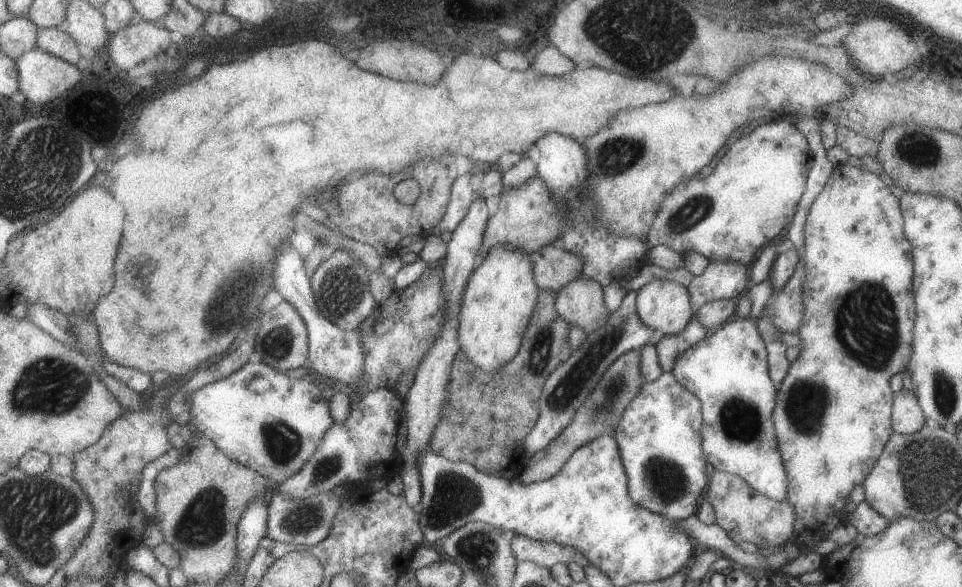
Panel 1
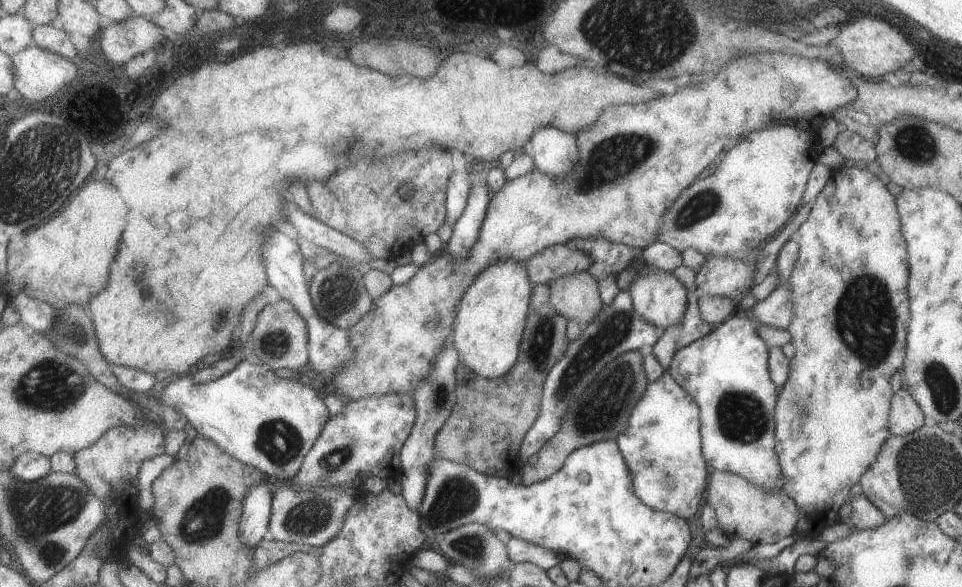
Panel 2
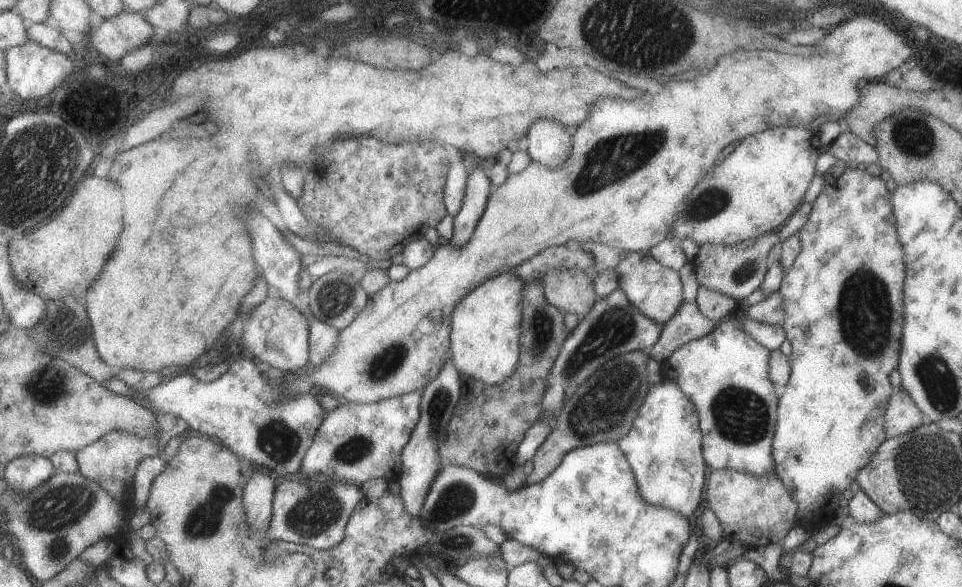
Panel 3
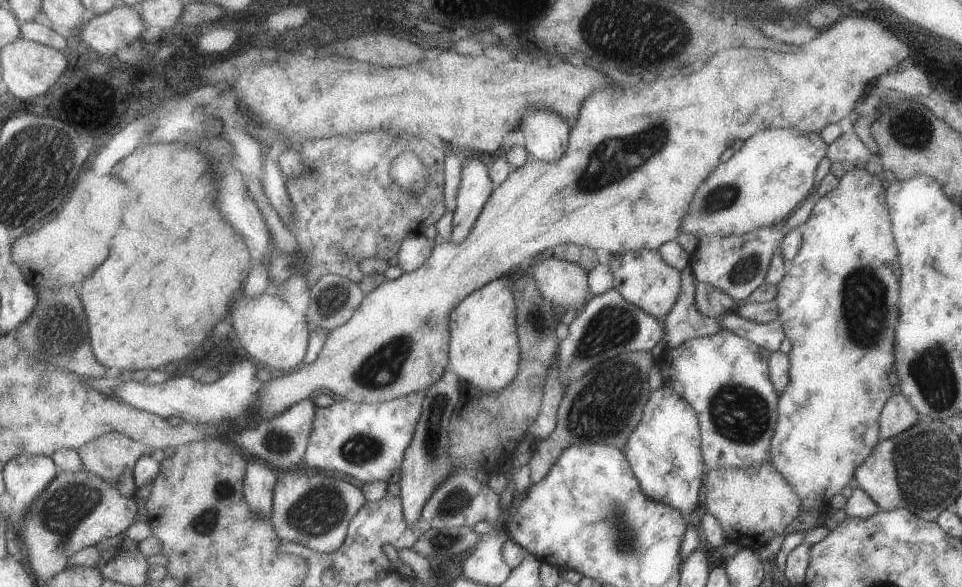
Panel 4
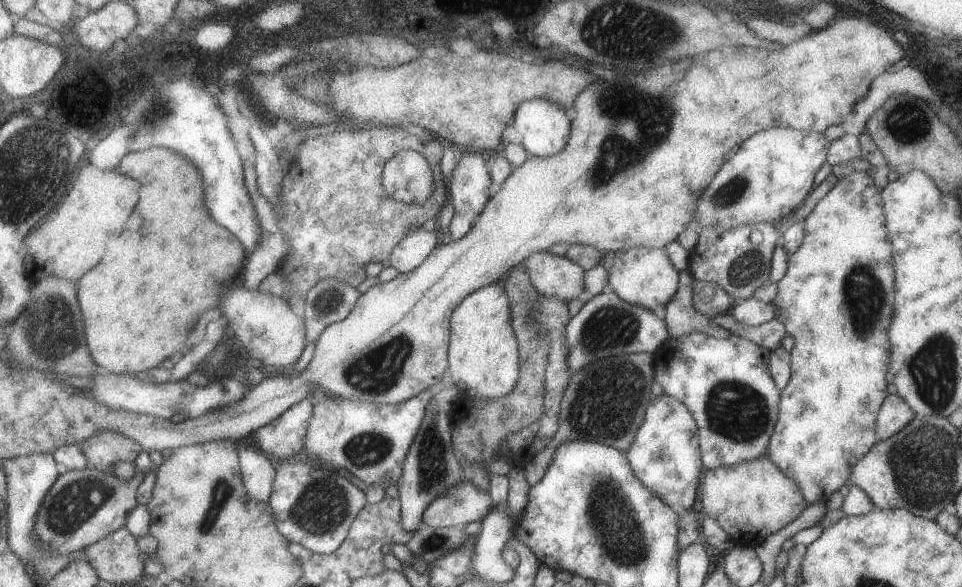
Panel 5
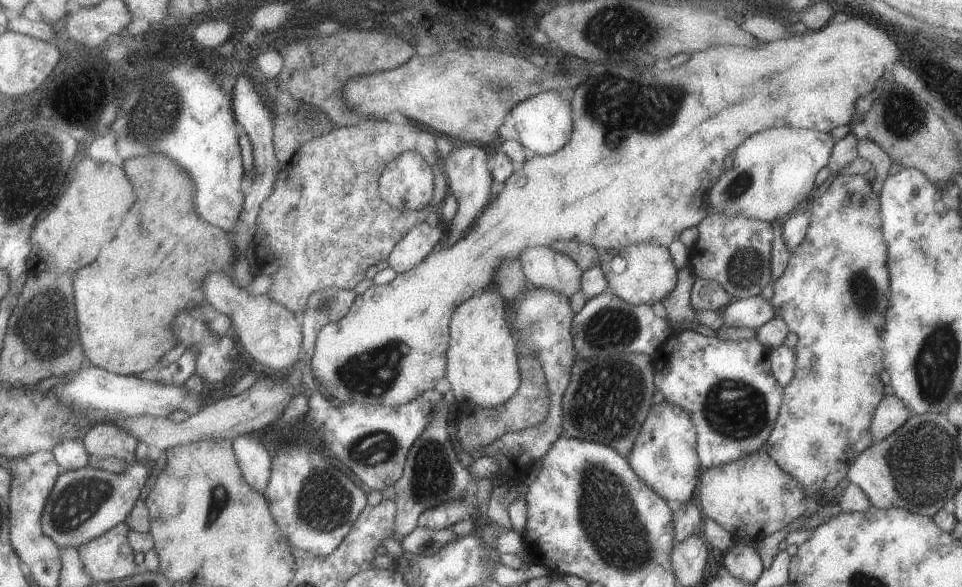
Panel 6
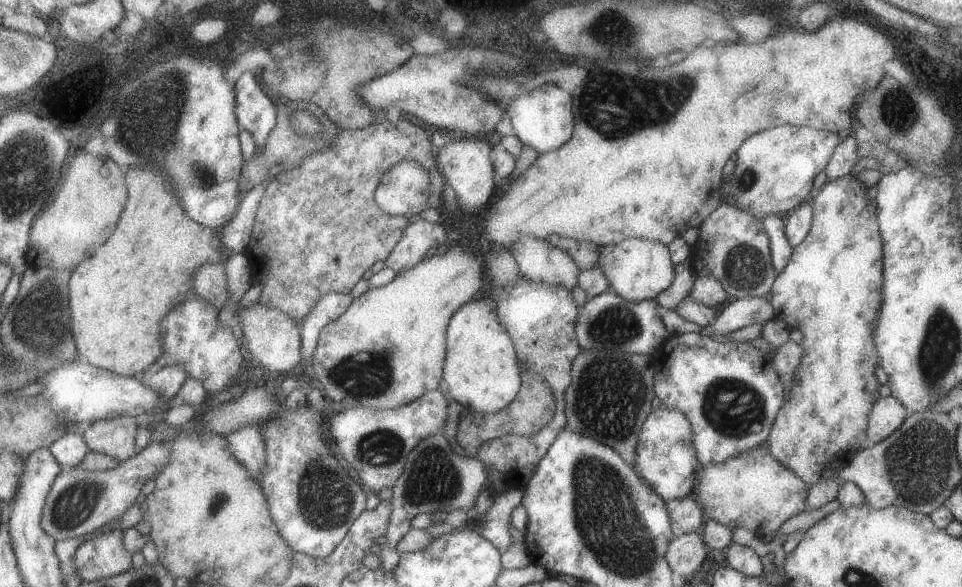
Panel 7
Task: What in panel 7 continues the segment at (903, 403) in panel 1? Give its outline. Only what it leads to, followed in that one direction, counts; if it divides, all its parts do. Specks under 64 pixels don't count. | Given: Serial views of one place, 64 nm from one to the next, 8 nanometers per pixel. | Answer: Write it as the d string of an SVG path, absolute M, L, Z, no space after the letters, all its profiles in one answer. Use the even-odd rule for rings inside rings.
M887 396L887 398L877 400L873 404L871 414L869 414L867 448L871 448L877 442L885 440L891 432L895 432L903 424L903 420L907 416L909 416L907 408L895 396Z

